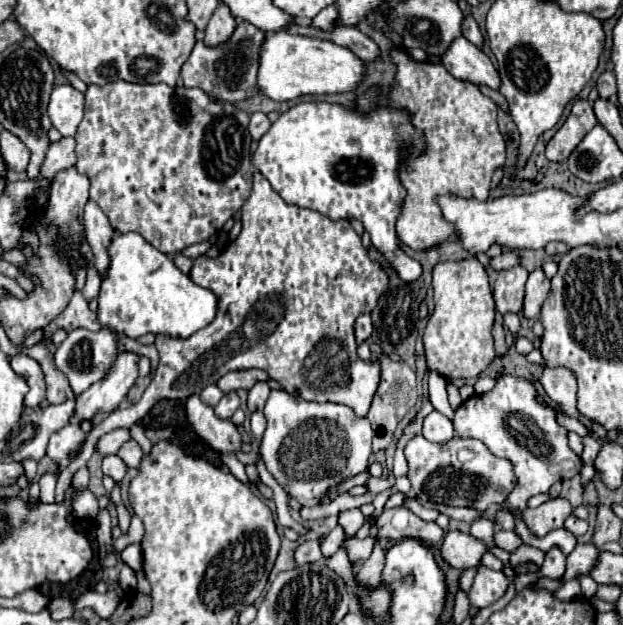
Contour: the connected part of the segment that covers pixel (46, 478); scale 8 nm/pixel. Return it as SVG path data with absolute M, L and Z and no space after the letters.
M45 472L39 478L39 486L41 486L41 502L51 502L55 498L55 486L57 486L57 474L55 472Z

